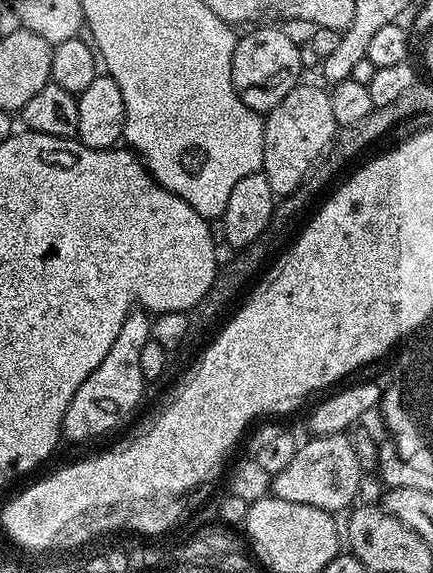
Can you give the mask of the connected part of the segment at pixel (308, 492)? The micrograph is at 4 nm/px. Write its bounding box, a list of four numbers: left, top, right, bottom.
[271,435,361,514]

